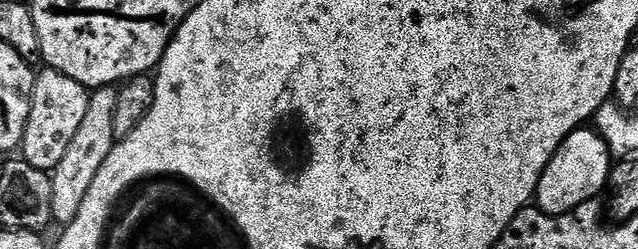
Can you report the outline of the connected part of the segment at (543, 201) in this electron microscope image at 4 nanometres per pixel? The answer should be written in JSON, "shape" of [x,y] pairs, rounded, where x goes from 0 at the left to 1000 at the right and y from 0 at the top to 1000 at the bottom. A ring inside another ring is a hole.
{"shape":[[[928,514],[901,522],[868,610],[862,659],[850,691],[850,723],[843,723],[840,759],[839,823],[857,859],[886,859],[906,819],[939,799],[944,767],[951,751],[953,703],[962,679],[961,622],[947,558]],[[942,763],[942,779],[940,779]]]}

